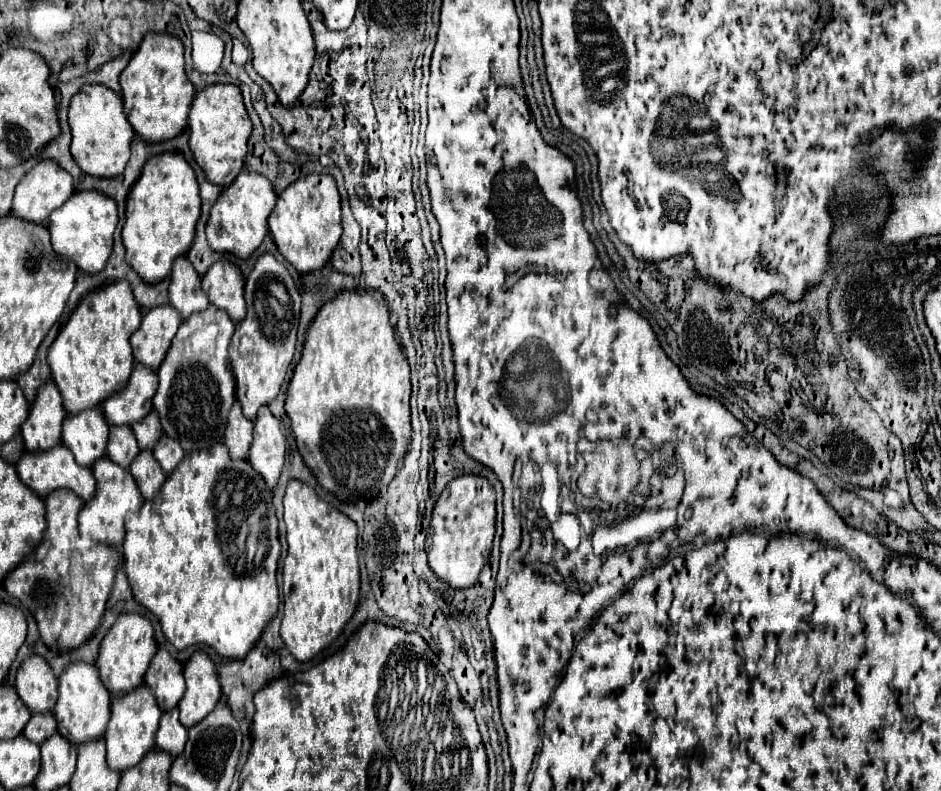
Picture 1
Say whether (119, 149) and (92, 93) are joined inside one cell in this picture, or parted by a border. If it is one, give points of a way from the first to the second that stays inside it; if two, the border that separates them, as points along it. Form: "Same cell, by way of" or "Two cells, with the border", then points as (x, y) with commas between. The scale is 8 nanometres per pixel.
Same cell, by way of (112, 144)

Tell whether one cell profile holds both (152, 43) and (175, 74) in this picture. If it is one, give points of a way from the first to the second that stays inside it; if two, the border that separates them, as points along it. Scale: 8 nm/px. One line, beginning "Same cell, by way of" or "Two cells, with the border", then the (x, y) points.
Same cell, by way of (164, 56)

